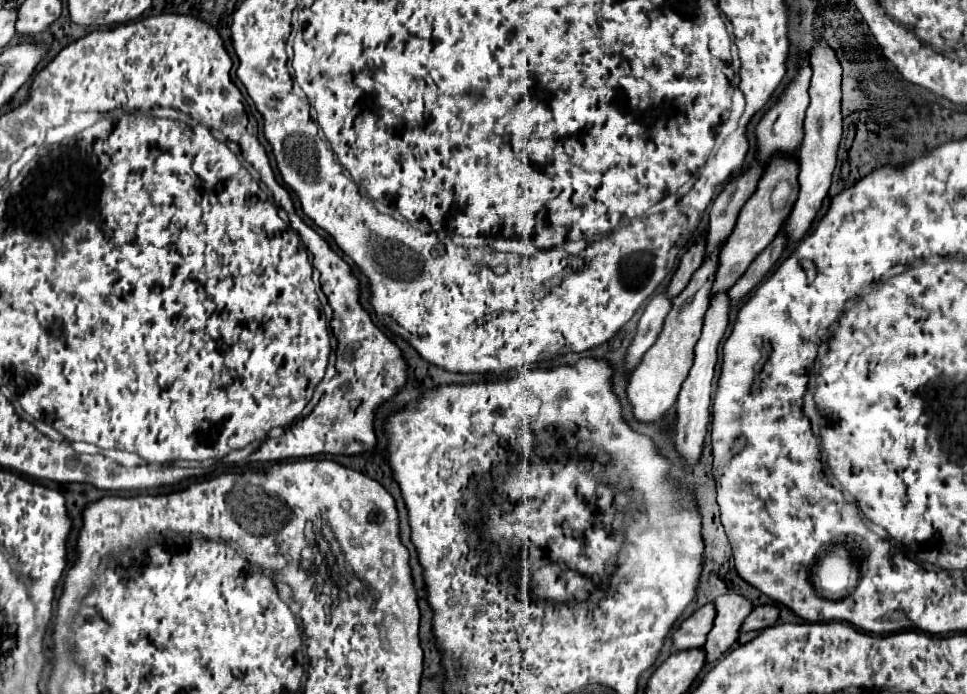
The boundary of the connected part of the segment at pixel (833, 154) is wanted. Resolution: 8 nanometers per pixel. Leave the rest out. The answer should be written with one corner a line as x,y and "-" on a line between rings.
817,7
815,17
813,17
813,37
815,43
811,47
811,69
813,69
813,77
811,77
811,87
809,87
809,97
811,103
807,107
805,113
805,137
803,143
799,147
799,199
787,219
787,223
783,225
783,231
789,233
791,241
799,241
807,229
811,227
827,191
831,185
831,175
837,163
837,151
839,151
839,143
841,143
841,135
843,135
843,119
841,119
841,63
837,59
837,51
827,43
825,35
825,21
823,15

